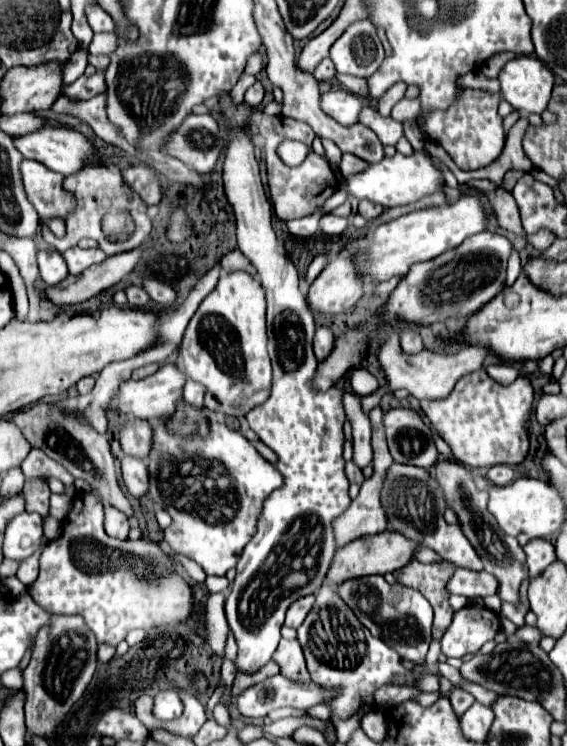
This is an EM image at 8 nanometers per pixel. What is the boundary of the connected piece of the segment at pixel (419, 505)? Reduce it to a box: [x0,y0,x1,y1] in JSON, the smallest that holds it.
[381,463,483,571]

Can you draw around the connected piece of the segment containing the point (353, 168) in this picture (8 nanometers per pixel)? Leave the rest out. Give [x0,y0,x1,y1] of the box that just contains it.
[339,155,369,179]

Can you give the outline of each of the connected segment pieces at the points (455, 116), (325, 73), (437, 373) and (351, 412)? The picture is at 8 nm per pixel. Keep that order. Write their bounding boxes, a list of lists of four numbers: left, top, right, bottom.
[[421,87,505,171],[313,57,335,81],[379,322,489,401],[343,391,373,469]]

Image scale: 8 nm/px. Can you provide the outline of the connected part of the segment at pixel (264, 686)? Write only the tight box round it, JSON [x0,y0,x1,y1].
[235,675,337,719]

